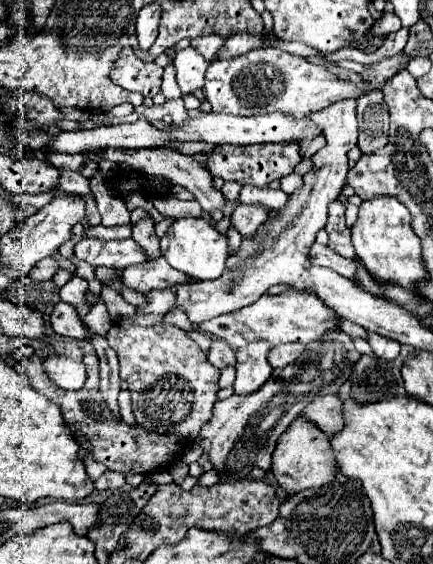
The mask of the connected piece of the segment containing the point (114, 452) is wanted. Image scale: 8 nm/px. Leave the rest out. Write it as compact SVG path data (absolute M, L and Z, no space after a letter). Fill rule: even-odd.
M93 354L87 356L87 380L85 380L83 388L63 390L53 380L49 380L47 374L45 374L45 382L31 382L31 386L61 408L61 414L65 418L65 424L69 426L69 430L75 436L85 438L89 442L91 458L105 464L109 470L117 470L123 474L153 472L157 468L167 468L169 462L179 458L179 454L181 454L183 446L179 446L177 436L147 432L141 426L131 428L123 420L117 420L111 416L111 412L99 392L99 360Z

